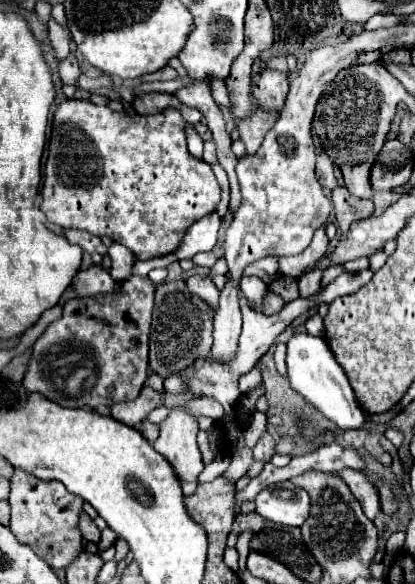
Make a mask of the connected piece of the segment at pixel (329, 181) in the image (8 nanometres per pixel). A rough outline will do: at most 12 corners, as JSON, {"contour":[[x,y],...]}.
{"contour":[[326,153],[318,155],[316,177],[328,191],[338,187],[334,165]]}

